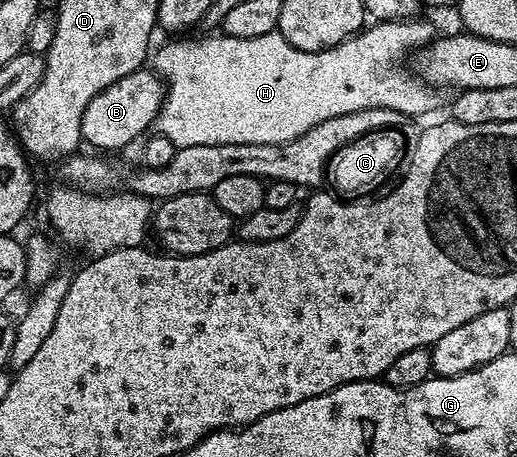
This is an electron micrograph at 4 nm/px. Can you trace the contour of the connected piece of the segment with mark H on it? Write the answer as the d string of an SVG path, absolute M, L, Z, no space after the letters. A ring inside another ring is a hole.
M406 20L403 22L373 22L366 25L361 33L354 34L346 42L341 42L338 46L332 46L319 52L303 52L291 44L283 35L276 32L267 36L251 36L251 40L243 40L235 36L227 36L222 33L218 38L191 38L187 42L177 42L181 40L169 40L166 46L161 46L152 51L151 69L158 78L165 84L165 98L161 101L161 110L155 119L156 133L167 136L171 144L177 147L190 146L191 144L271 144L277 142L290 142L303 132L315 128L315 124L323 124L323 120L331 120L335 116L343 116L347 112L359 112L360 110L370 110L371 108L391 108L395 112L406 116L412 114L429 114L437 106L438 91L423 79L417 77L405 66L405 53L416 52L423 46L428 46L435 37L433 26L429 22L422 20Z

